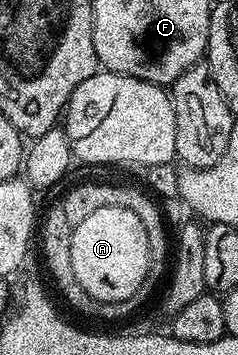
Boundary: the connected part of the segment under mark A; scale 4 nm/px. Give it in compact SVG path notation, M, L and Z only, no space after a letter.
M98 207L98 211L86 215L86 219L73 228L70 255L74 262L74 276L78 283L82 283L82 291L94 295L99 301L130 299L130 295L140 292L148 274L150 247L146 243L146 227L142 227L142 219L126 207Z

